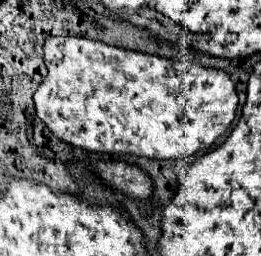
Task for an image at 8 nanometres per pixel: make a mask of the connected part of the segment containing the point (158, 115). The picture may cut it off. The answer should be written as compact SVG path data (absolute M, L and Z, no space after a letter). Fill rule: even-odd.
M84 37L44 41L48 75L34 93L38 117L62 141L92 153L184 159L206 151L233 122L238 95L226 71L112 47Z

